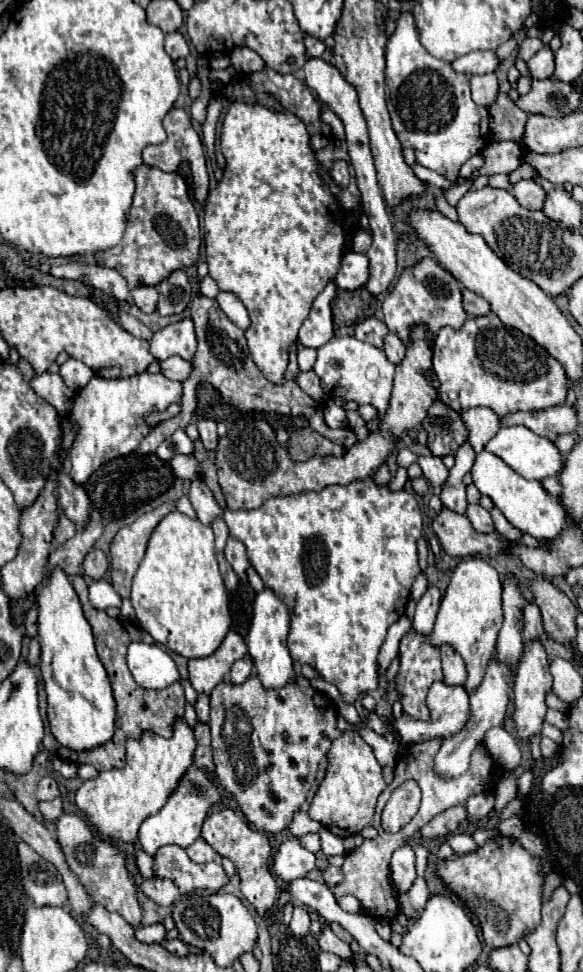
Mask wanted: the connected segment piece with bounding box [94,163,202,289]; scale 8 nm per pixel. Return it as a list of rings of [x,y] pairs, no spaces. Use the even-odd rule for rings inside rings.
[[[142,163],[132,175],[136,193],[124,237],[118,247],[94,253],[96,263],[114,267],[128,281],[130,289],[136,285],[158,285],[168,273],[194,265],[202,243],[199,218],[180,173],[164,173]]]

